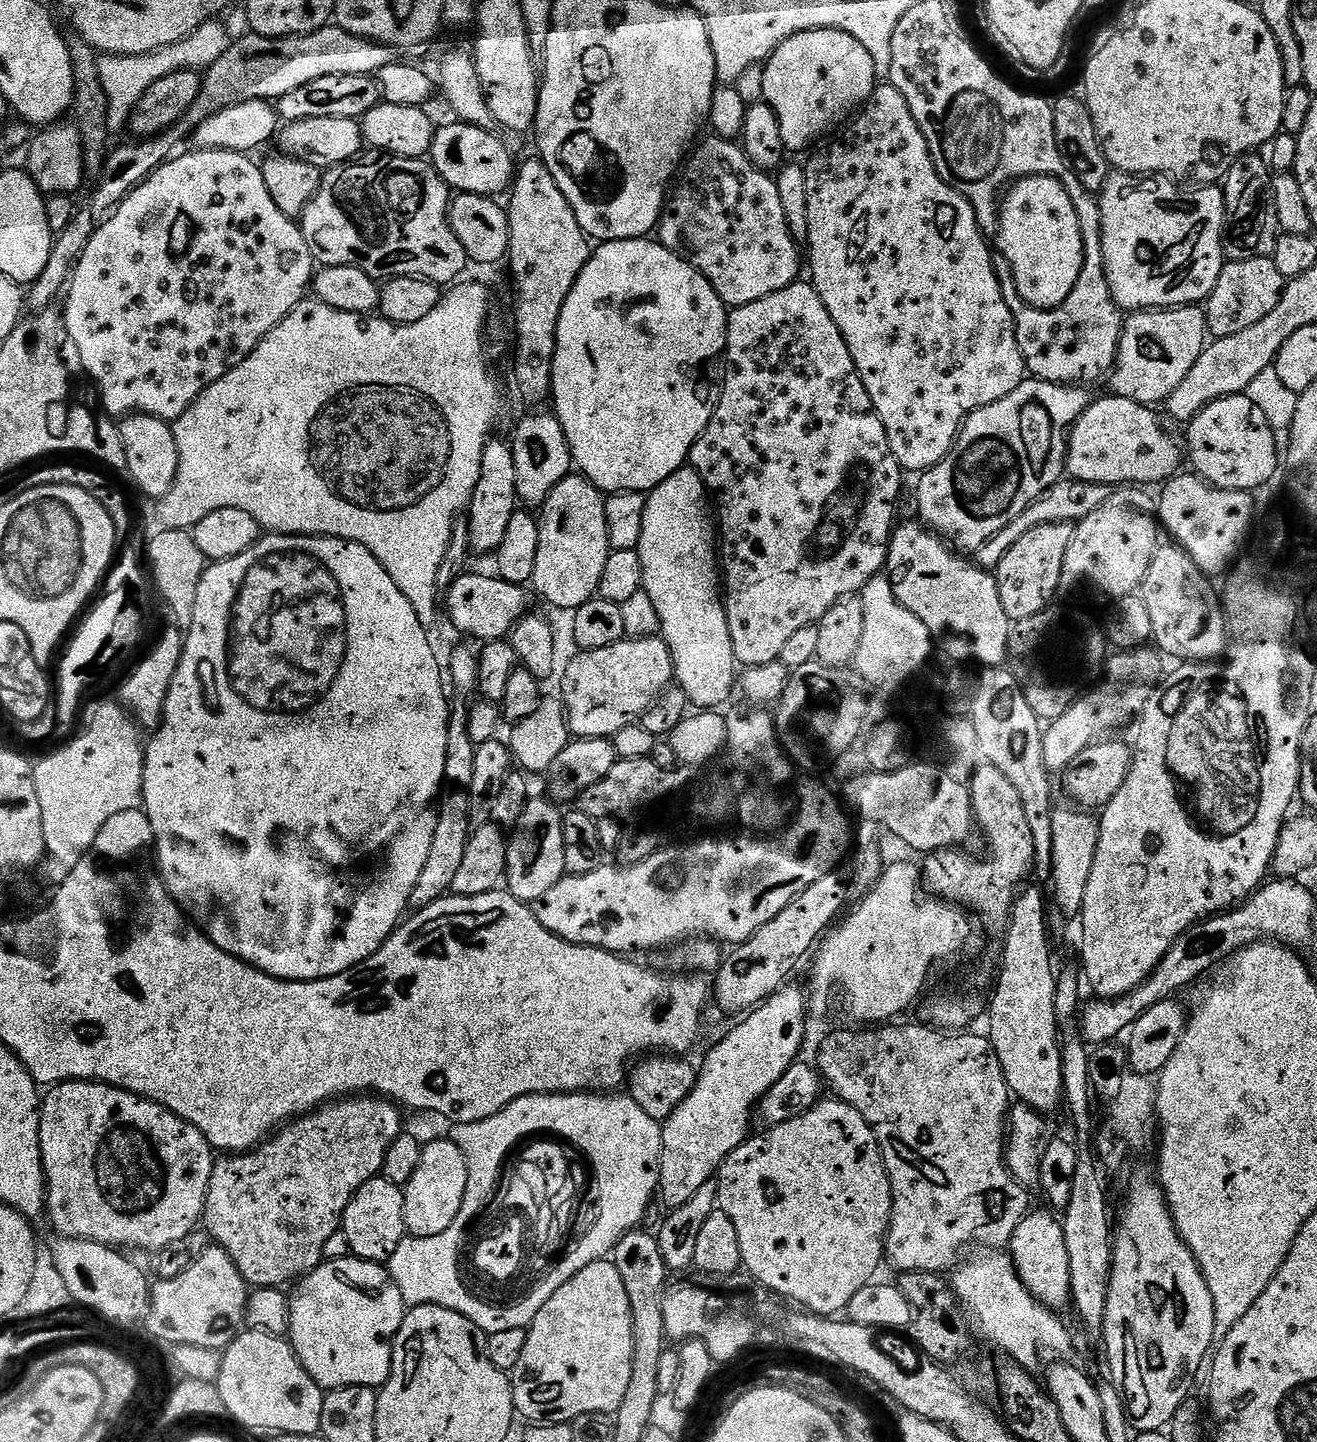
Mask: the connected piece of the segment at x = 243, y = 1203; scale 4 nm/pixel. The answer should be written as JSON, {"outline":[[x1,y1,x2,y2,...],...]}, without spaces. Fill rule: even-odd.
{"outline":[[357,1094,347,1098,336,1098,317,1108,315,1112,301,1115,299,1118,283,1125,275,1135,265,1140,263,1144,253,1148,251,1152,228,1154,213,1163,212,1181,208,1187,208,1197,204,1203,202,1224,205,1229,208,1227,209,1234,213,1236,212,1240,224,1248,226,1254,234,1261,247,1285,253,1289,280,1288,285,1286,284,1284,289,1283,288,1285,291,1285,293,1282,299,1281,301,1276,308,1275,309,1272,318,1267,324,1260,324,1247,326,1241,330,1238,330,1234,341,1231,344,1211,350,1202,350,1198,354,1198,356,1191,367,1180,377,1179,383,1173,386,1150,390,1150,390,1146,402,1134,403,1128,400,1127,403,1126,404,1120,400,1117,399,1111,401,1112,401,1109,393,1101,375,1094]]}

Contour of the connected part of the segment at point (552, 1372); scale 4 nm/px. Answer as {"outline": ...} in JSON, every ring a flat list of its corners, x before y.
{"outline":[[605,1258,586,1266,586,1270,578,1270,562,1290,557,1290,550,1302,538,1310,538,1314,527,1327,528,1337,526,1346,522,1349,522,1359,518,1366,510,1374,512,1382,512,1397,516,1403,516,1411,522,1417,532,1420,528,1422,543,1422,546,1424,567,1424,576,1420,582,1414,594,1414,595,1412,607,1412,615,1414,618,1406,622,1406,622,1397,630,1387,630,1366,634,1362,634,1334,632,1333,632,1311,630,1310,630,1298,626,1298,626,1286,622,1282,622,1274,618,1274,616,1265,611,1259]]}

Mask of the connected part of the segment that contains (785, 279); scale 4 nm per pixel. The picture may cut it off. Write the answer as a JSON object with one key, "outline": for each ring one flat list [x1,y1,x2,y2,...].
{"outline":[[701,139,695,145,691,155,687,157,686,167,679,173,678,179,675,181,674,187,671,189,670,195,664,205,664,212,660,216,658,242,666,250,681,256,690,266,697,268,708,279,710,286,714,286,718,298,722,298,725,306,729,309,741,308,750,302,758,302,758,298,766,298,786,286,797,283,799,276,796,275,800,272,800,264,802,268,802,248,795,238,792,237,792,231,786,222,786,210,782,210,782,198,778,195,778,186,775,179,769,173,762,171,758,166,754,166,754,162,750,162,750,158,746,158,743,147,736,140,711,139]]}

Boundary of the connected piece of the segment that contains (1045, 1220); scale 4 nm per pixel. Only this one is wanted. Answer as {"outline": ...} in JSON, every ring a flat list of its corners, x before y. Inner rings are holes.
{"outline":[[1051,1211,1040,1216,1040,1228,1021,1226,1014,1230,1012,1240,1006,1245,1016,1267,1016,1273,1037,1300,1055,1312,1071,1305,1070,1258,1067,1257,1066,1240,1063,1223]]}

